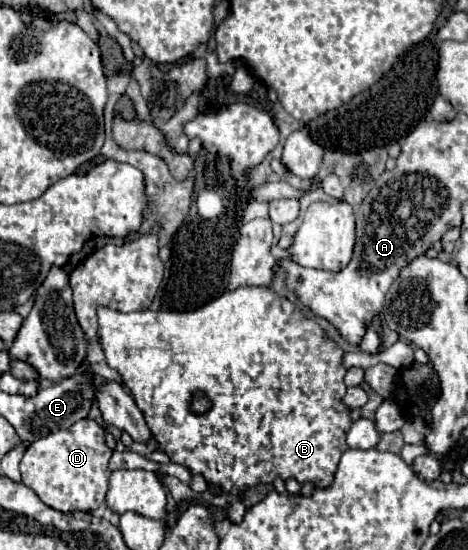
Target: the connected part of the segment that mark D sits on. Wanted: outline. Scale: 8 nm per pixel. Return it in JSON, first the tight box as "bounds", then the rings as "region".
{"bounds":[20,419,112,511],"region":[[[82,419],[68,429],[50,433],[48,437],[34,441],[26,449],[20,461],[22,483],[56,511],[94,511],[104,503],[106,497],[110,457],[112,451],[104,441],[104,429],[92,419]]]}

